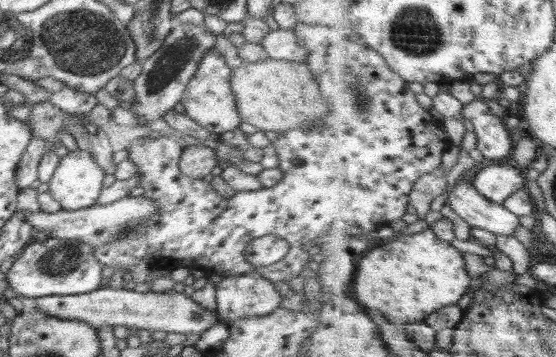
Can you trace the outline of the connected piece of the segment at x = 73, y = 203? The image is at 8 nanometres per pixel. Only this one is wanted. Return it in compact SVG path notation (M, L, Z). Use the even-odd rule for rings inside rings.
M86 150L69 151L48 183L49 193L62 209L71 211L94 206L100 198L105 172Z

